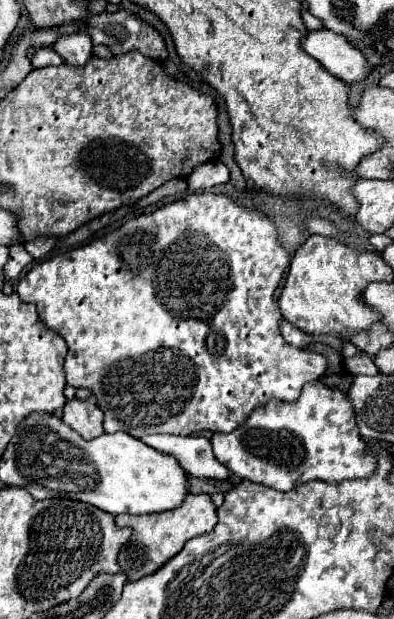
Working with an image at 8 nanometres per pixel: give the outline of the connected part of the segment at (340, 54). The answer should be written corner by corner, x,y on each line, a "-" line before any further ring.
329,29
309,31
301,39
301,45
313,59
317,59
325,69
329,69
331,75
345,83
361,81
369,73
361,51
355,49
345,37

